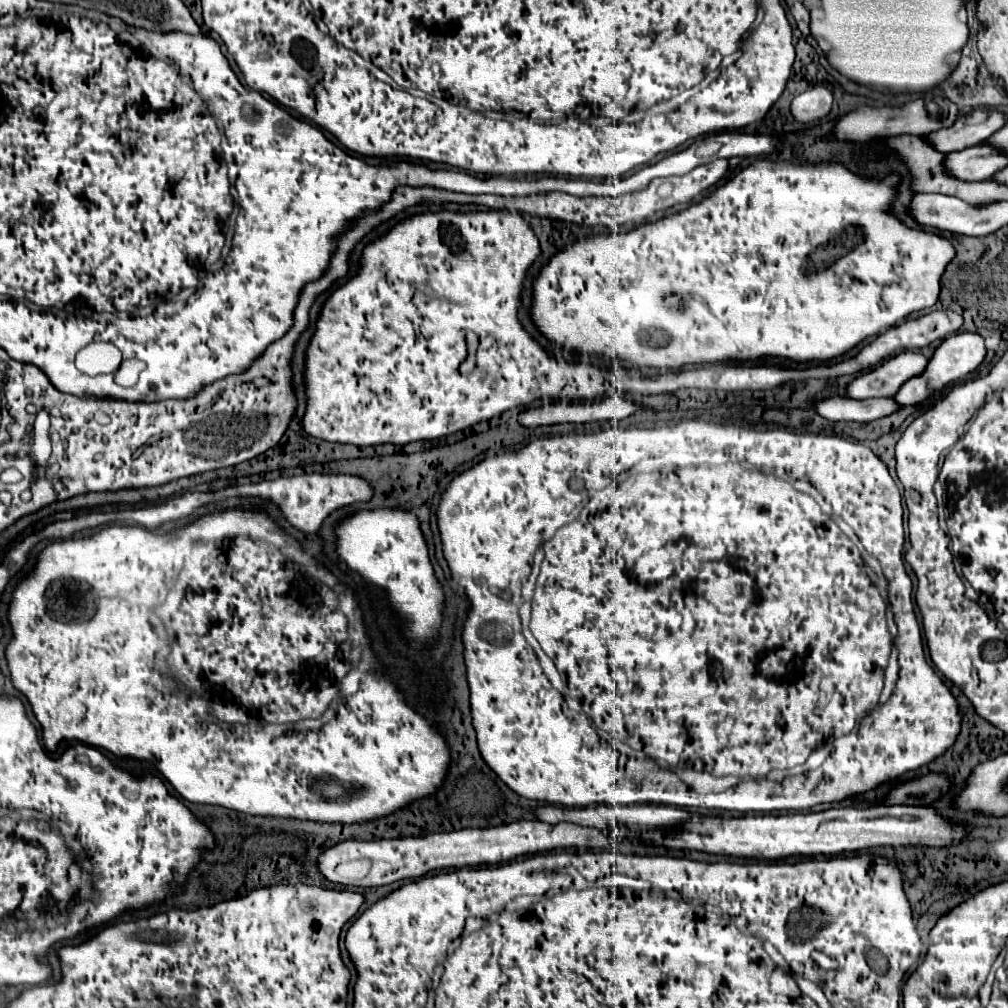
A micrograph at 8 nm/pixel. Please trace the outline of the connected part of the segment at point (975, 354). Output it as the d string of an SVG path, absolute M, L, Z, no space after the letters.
M955 333L951 337L947 337L933 353L933 357L927 363L927 369L921 373L921 377L911 377L911 381L905 381L905 385L901 385L899 393L895 393L895 401L899 401L901 407L905 405L917 405L921 401L925 401L929 395L933 395L933 391L939 391L941 387L945 387L951 381L963 379L965 375L973 373L981 361L985 359L985 341L981 335L977 333Z

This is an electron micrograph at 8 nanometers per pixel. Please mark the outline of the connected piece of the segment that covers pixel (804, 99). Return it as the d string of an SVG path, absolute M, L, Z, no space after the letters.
M813 87L797 95L791 103L791 115L799 123L813 123L829 115L833 105L833 95L825 87Z

